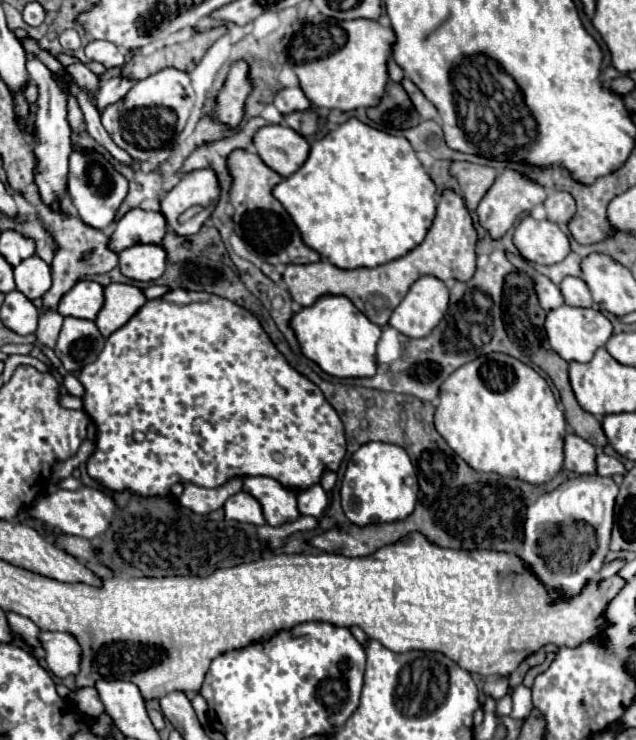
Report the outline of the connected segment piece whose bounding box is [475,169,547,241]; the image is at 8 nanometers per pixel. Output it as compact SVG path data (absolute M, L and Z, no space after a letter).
M505 169L497 179L495 183L491 185L491 189L485 193L485 197L481 199L479 207L477 207L477 219L479 219L479 225L491 235L491 239L499 241L515 223L515 219L525 213L525 211L531 211L533 207L537 205L543 205L543 201L547 199L547 191L537 185L537 183L531 183L527 181L521 173L515 173L513 169Z

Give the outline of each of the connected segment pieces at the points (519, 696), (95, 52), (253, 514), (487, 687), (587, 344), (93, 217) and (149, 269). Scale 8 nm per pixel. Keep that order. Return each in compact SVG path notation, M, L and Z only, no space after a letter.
M519 685L515 689L513 689L513 709L511 709L509 717L513 717L513 719L525 719L531 713L531 709L533 709L531 689L525 687L525 685Z
M91 41L87 47L85 47L85 55L91 59L91 61L99 61L103 63L107 69L111 67L121 67L125 63L125 57L121 53L121 49L117 49L113 43L109 41Z
M239 491L225 501L225 519L235 519L241 523L253 523L253 525L267 523L263 517L261 503L247 491Z
M507 677L497 679L497 681L487 681L487 683L483 685L483 691L485 691L487 695L491 695L493 699L497 699L497 701L507 693L507 689L509 689L509 685L507 685Z
M561 305L547 313L545 331L547 331L547 339L553 351L559 353L565 361L587 363L593 359L593 353L609 341L613 327L611 327L611 321L597 309L579 309L579 307Z
M73 151L73 157L69 159L69 199L77 209L79 217L83 219L83 223L95 229L107 229L113 223L115 213L125 197L127 197L127 179L119 175L113 169L113 165L107 159L103 159L103 155L99 153L85 155Z
M133 245L119 253L119 269L135 281L155 281L167 267L167 253L161 245Z

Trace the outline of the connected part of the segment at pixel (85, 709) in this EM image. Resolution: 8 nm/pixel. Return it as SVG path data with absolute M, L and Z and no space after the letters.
M83 687L83 689L77 689L75 693L75 705L79 709L81 715L85 717L99 717L105 709L97 697L97 691L93 687Z

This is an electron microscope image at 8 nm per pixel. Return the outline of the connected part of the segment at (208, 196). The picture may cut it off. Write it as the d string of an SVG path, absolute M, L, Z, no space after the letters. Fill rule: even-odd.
M213 169L193 171L163 197L161 213L165 215L169 227L175 233L193 235L211 217L211 213L219 201L219 193L221 193L221 183ZM193 205L203 205L203 211L193 215L185 223L179 223L179 215L185 213Z

